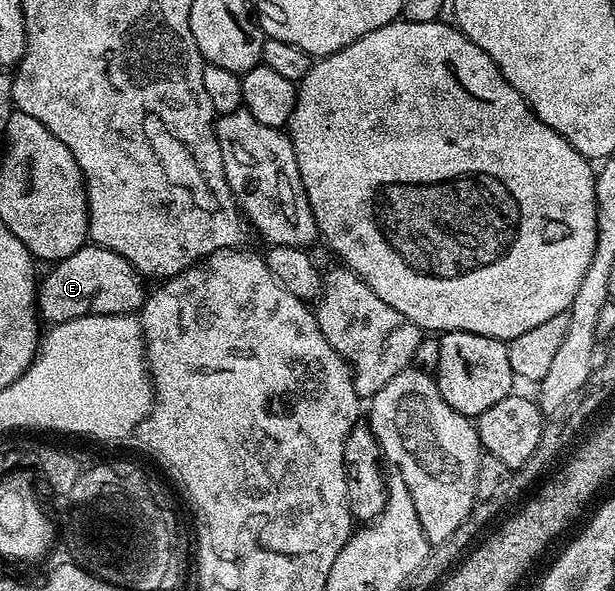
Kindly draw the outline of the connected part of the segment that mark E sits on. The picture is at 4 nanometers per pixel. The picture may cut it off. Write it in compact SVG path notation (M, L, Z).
M87 243L75 255L56 262L46 277L42 276L37 291L37 307L42 322L49 321L50 326L71 319L79 319L94 313L95 315L136 314L145 303L146 282L140 271L123 255L111 251L102 245Z

